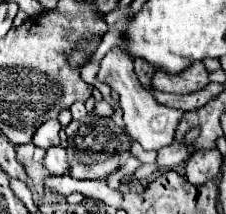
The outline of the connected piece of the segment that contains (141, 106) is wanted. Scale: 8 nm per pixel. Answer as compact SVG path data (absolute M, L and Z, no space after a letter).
M111 50L105 54L105 58L101 60L99 72L97 72L97 80L105 82L111 90L115 90L121 96L121 108L123 108L123 122L127 126L127 132L131 134L131 138L135 138L145 150L159 150L167 144L173 142L175 138L175 130L183 118L183 110L175 110L175 108L167 108L163 104L159 104L137 80L135 72L133 72L133 60L123 54L121 50Z

